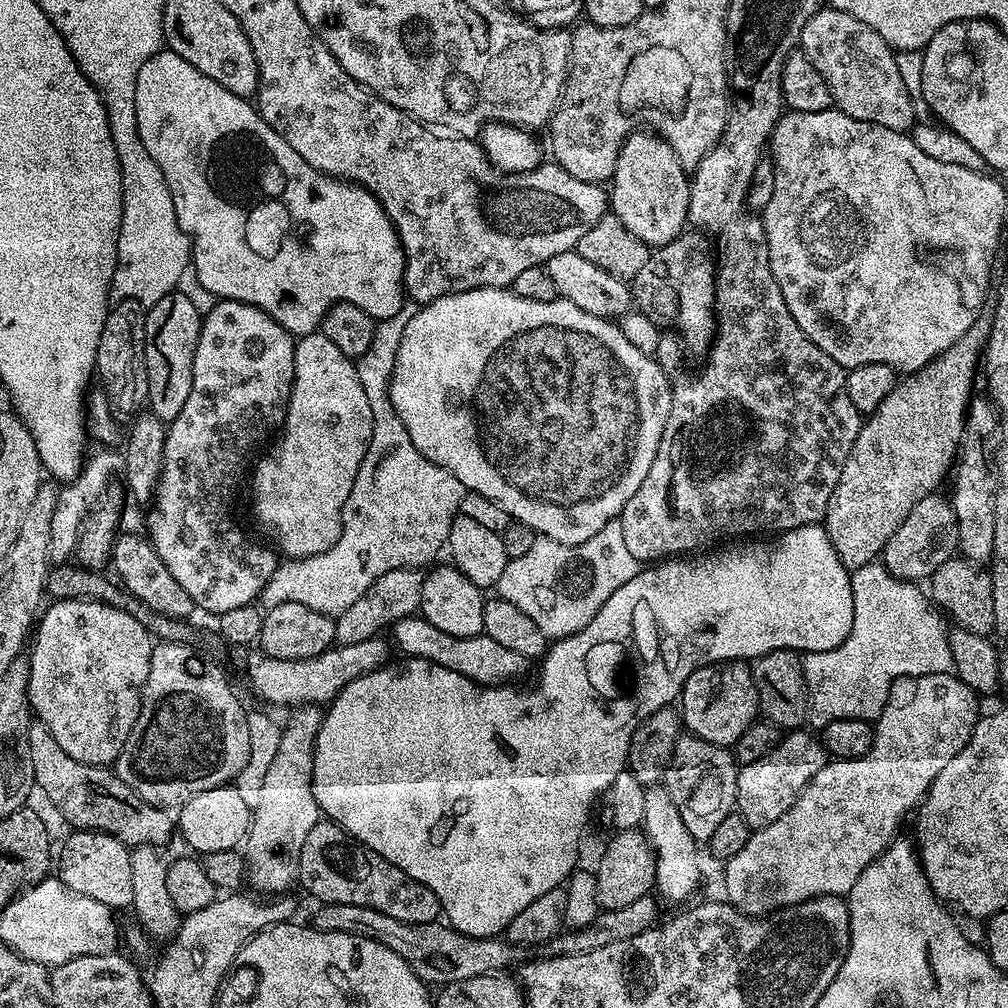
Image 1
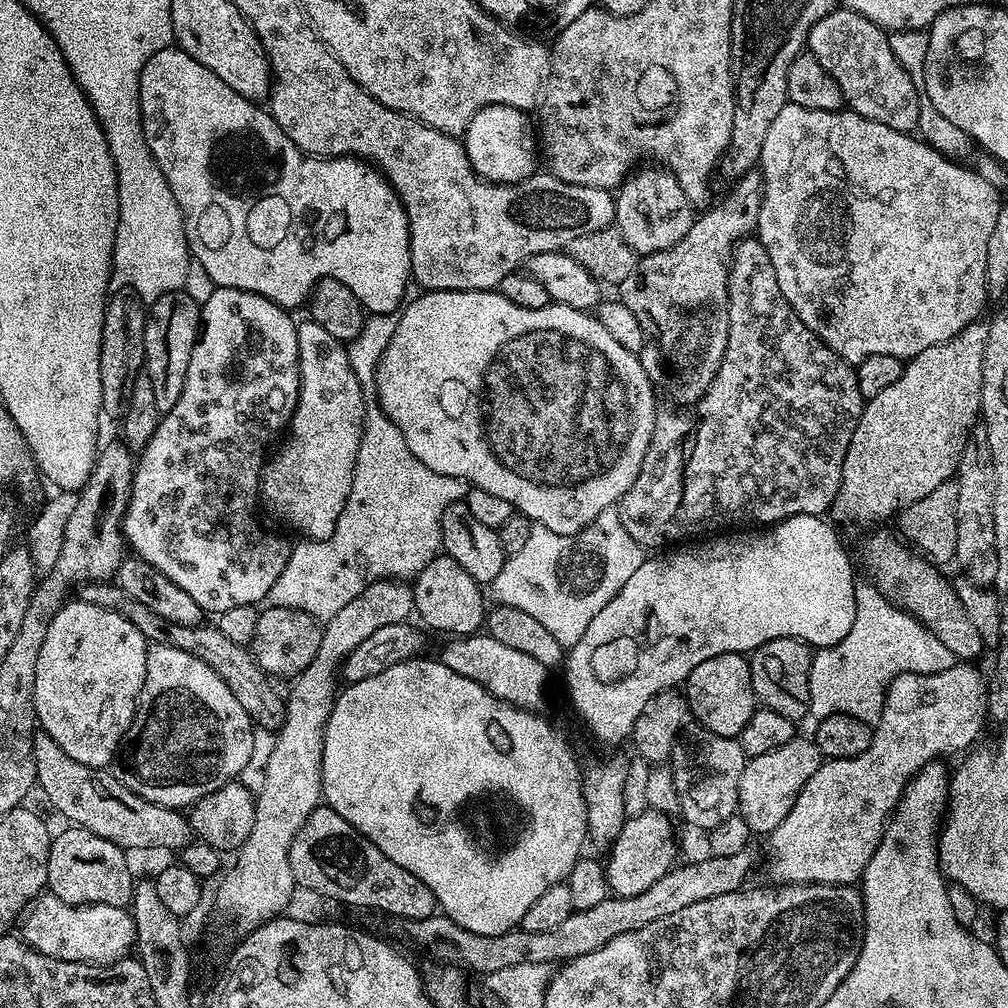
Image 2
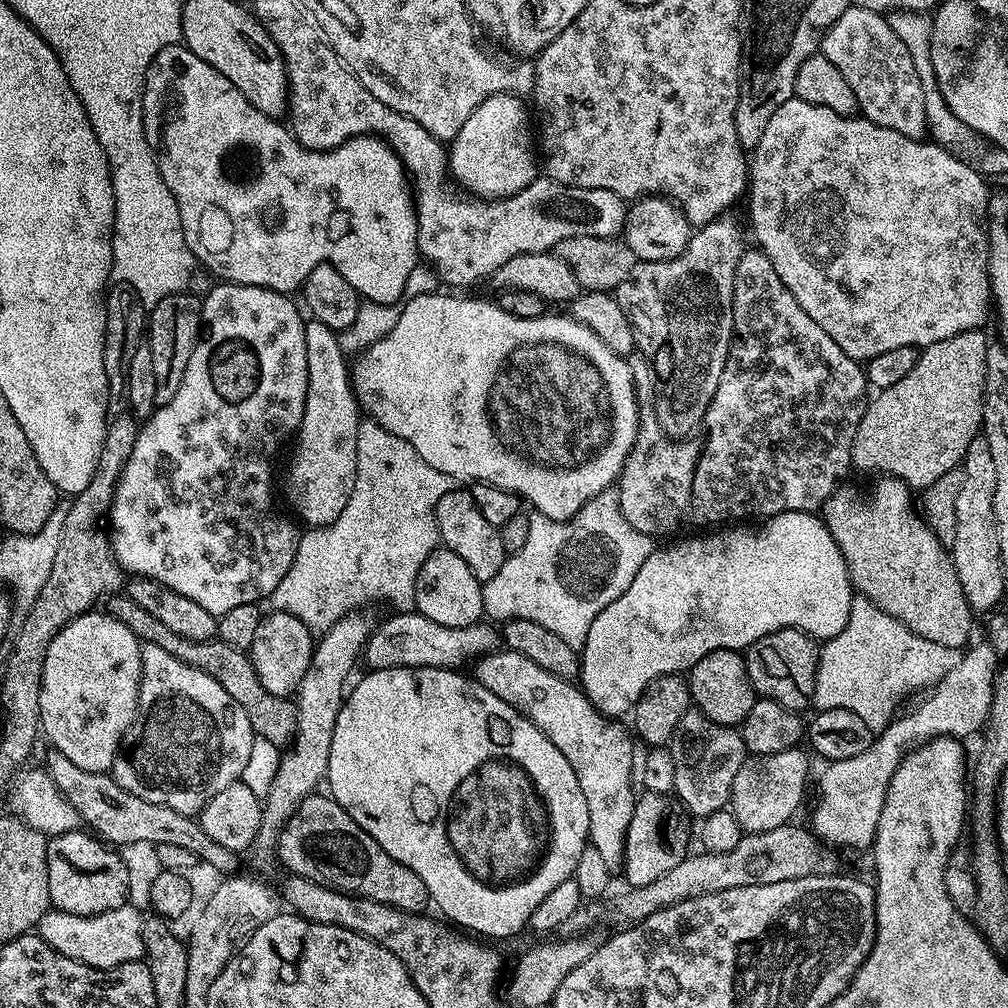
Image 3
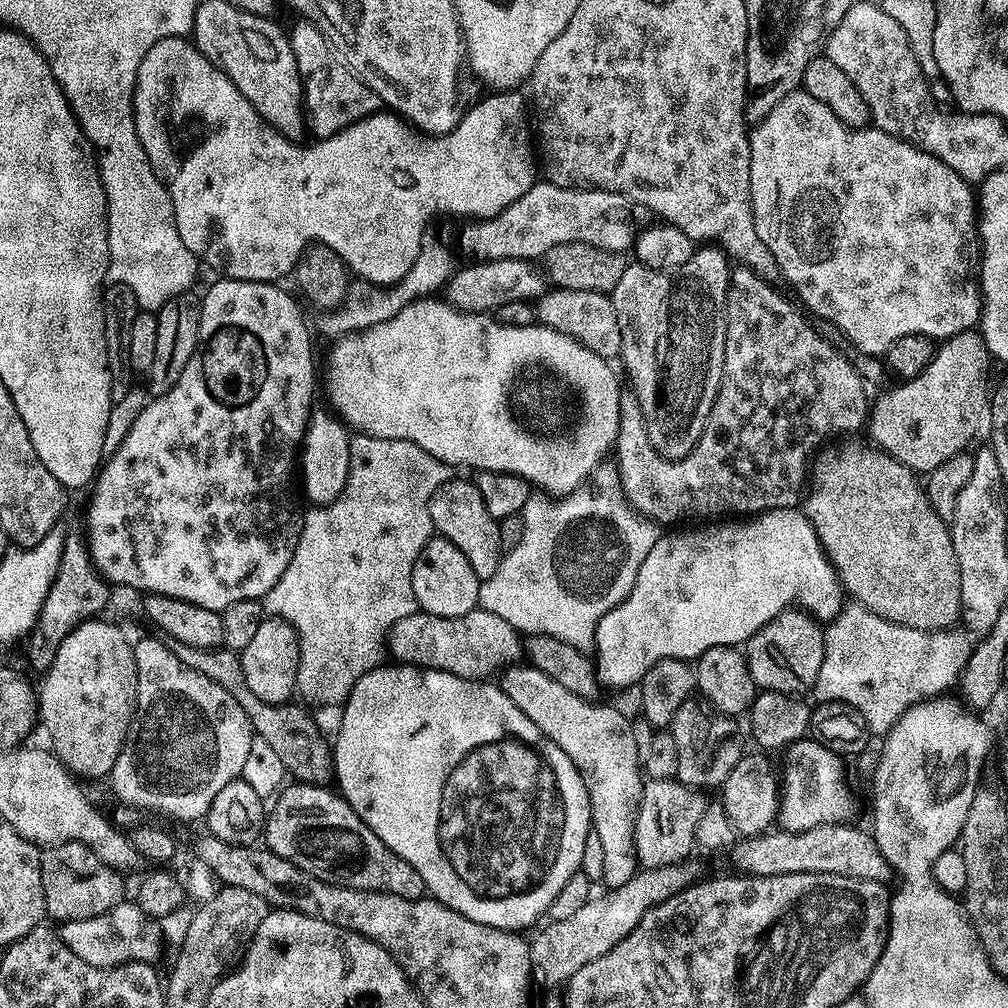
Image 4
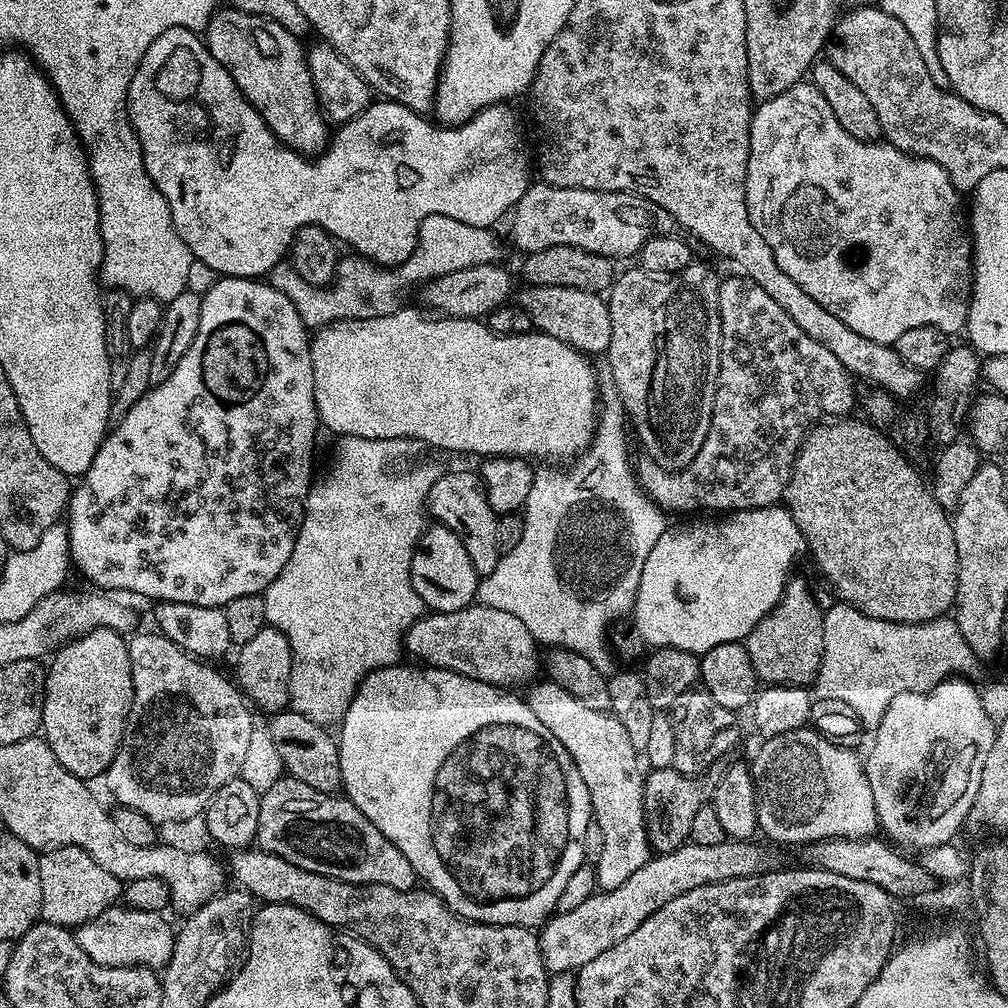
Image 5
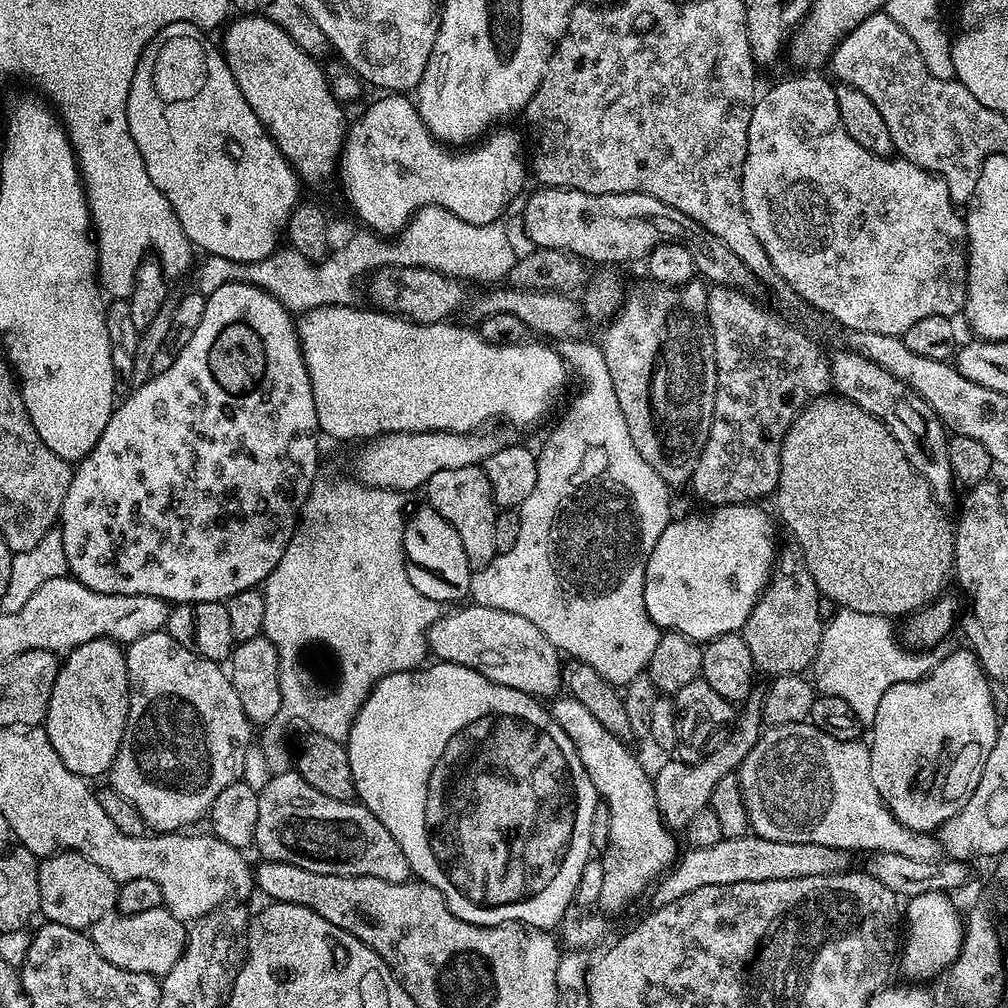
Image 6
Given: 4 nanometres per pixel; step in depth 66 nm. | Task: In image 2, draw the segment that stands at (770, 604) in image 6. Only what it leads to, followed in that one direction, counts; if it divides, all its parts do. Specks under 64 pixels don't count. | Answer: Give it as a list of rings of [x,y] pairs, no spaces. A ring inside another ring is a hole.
[[[774,638],[774,642],[766,642],[750,653],[748,665],[752,675],[752,689],[763,707],[794,722],[800,722],[803,716],[809,715],[808,675],[812,665],[812,653],[813,649],[809,645],[794,638]]]

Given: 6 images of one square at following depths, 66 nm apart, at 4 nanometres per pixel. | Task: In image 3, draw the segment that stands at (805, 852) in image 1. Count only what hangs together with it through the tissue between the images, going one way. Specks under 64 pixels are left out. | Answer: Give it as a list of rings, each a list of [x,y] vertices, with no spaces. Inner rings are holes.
[[[984,642],[977,648],[969,647],[961,655],[958,666],[933,684],[928,696],[921,702],[917,708],[912,708],[908,713],[897,715],[891,724],[884,727],[884,731],[879,733],[873,739],[872,744],[862,754],[854,754],[854,758],[842,758],[841,760],[831,761],[828,768],[820,776],[820,797],[816,800],[816,809],[812,812],[812,824],[810,828],[813,833],[825,845],[833,846],[837,844],[840,848],[864,848],[871,849],[873,840],[876,839],[878,830],[878,818],[882,818],[882,806],[886,802],[886,790],[890,778],[894,778],[894,770],[904,761],[905,756],[913,748],[919,748],[920,745],[936,739],[938,736],[951,736],[953,738],[965,738],[972,736],[983,729],[988,721],[990,714],[990,702],[994,698],[994,678],[998,667],[998,657],[991,643]]]

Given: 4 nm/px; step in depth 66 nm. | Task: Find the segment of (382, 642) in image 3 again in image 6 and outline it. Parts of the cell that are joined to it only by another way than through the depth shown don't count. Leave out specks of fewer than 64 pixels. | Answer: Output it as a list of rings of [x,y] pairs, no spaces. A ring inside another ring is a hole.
[[[469,603],[467,607],[441,615],[428,627],[428,650],[437,661],[473,668],[487,680],[537,698],[552,698],[561,691],[561,653],[534,622],[490,606]]]

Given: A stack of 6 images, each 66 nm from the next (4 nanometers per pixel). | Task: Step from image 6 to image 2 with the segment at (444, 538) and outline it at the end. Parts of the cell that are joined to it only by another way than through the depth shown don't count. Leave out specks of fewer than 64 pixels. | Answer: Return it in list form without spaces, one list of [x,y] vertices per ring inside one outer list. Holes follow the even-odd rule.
[[[437,554],[429,564],[415,576],[412,584],[415,615],[421,616],[436,632],[448,632],[449,637],[471,636],[481,631],[486,620],[486,603],[481,585],[477,584],[454,558],[447,554]]]

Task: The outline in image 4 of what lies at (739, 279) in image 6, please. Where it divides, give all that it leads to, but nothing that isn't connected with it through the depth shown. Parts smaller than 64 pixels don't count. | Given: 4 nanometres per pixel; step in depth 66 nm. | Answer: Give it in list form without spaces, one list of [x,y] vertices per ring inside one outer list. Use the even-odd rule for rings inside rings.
[[[538,182],[518,202],[506,206],[497,216],[489,220],[468,222],[460,232],[460,248],[473,261],[494,259],[522,259],[535,261],[549,252],[554,246],[566,242],[586,242],[590,246],[598,246],[602,250],[627,253],[636,243],[638,223],[634,213],[634,205],[621,192],[606,192],[602,188],[563,188],[557,184]]]

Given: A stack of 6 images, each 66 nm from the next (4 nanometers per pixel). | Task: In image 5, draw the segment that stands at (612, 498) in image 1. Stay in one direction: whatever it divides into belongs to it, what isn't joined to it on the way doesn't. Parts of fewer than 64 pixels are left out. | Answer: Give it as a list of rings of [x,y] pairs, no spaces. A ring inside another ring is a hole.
[[[401,306],[394,314],[383,316],[382,318],[366,318],[365,320],[340,320],[336,324],[329,324],[321,327],[320,332],[311,337],[312,342],[312,365],[314,366],[314,386],[316,387],[316,410],[318,420],[321,425],[324,424],[330,431],[336,432],[337,437],[342,436],[357,436],[358,438],[374,438],[375,440],[411,440],[424,444],[429,444],[432,448],[441,448],[444,452],[469,452],[472,456],[480,456],[479,458],[487,458],[490,456],[518,456],[521,458],[533,458],[544,460],[540,462],[548,462],[551,456],[557,456],[565,462],[571,461],[573,458],[580,455],[589,444],[592,443],[593,436],[596,435],[596,426],[598,423],[598,388],[596,392],[596,372],[592,369],[593,362],[585,353],[577,351],[566,342],[559,341],[558,338],[550,337],[542,331],[533,330],[522,334],[521,336],[503,336],[496,334],[494,330],[488,328],[487,323],[480,320],[453,320],[450,316],[441,316],[439,314],[425,314],[419,307],[408,308],[409,306]]]

